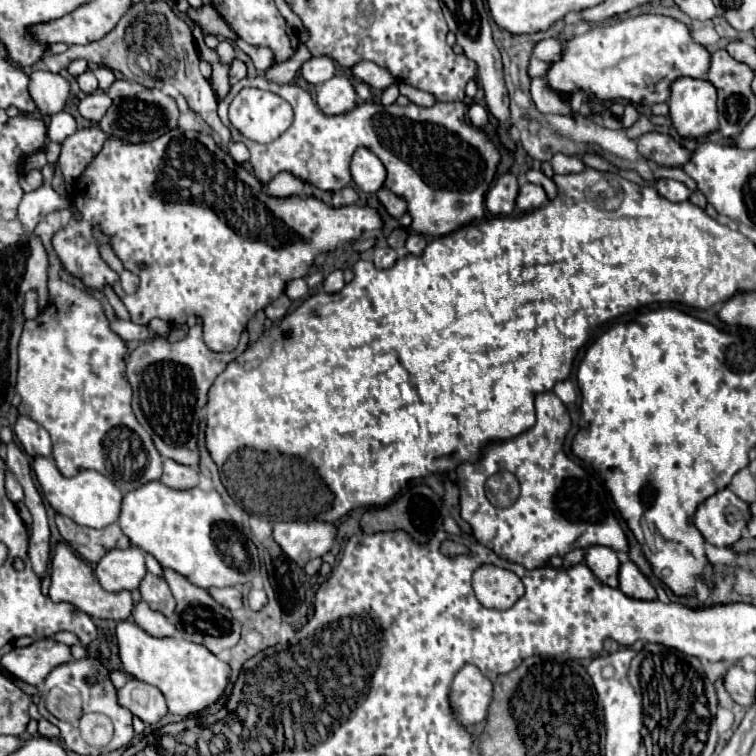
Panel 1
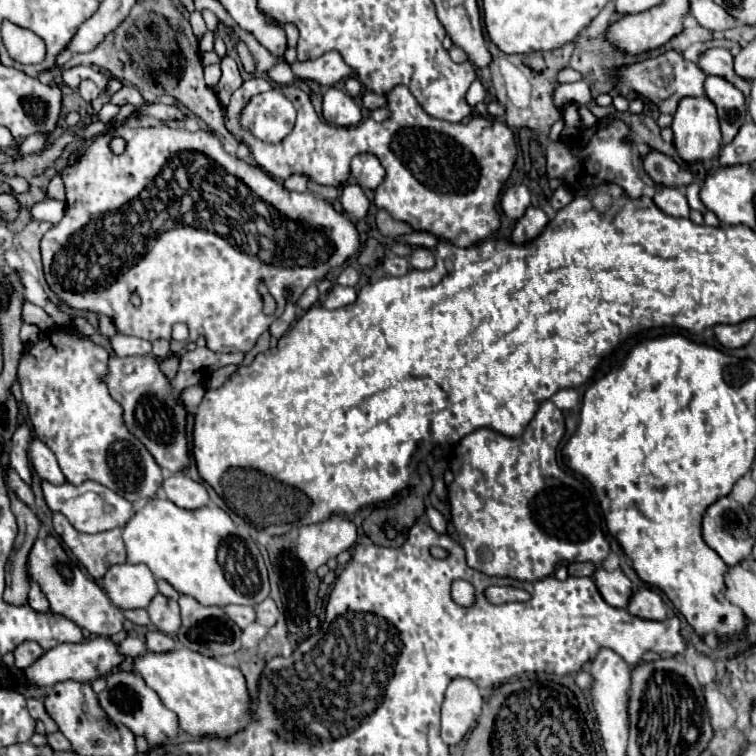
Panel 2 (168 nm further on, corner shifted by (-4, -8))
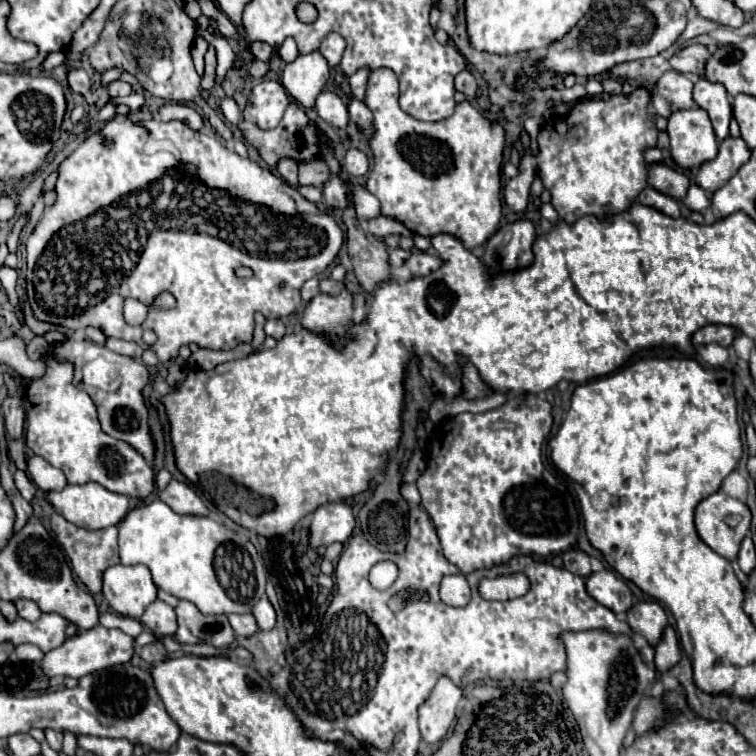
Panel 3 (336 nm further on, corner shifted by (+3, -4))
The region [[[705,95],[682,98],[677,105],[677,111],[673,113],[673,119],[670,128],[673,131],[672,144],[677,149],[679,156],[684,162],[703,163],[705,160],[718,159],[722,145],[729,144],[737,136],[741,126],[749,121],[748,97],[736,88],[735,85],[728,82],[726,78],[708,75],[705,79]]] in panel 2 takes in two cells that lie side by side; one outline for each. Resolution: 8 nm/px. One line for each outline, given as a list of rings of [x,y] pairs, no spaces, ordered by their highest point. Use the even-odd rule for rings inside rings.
[[[708,75],[704,88],[705,95],[717,108],[722,145],[729,144],[737,136],[741,126],[749,121],[748,97],[726,78],[719,76]]]
[[[707,95],[682,98],[672,116],[672,144],[684,162],[703,163],[705,160],[718,159],[722,147],[722,132],[717,108]]]

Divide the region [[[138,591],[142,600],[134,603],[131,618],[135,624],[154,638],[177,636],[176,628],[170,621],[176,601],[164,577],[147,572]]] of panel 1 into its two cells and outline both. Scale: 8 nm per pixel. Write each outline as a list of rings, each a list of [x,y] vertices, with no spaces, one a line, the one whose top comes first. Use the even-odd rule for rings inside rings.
[[[147,572],[139,585],[143,601],[154,612],[161,612],[165,617],[171,618],[175,611],[176,601],[164,577],[154,576]]]
[[[143,599],[134,603],[131,618],[139,628],[154,638],[168,638],[178,634],[170,618],[165,617],[161,612],[151,610]]]

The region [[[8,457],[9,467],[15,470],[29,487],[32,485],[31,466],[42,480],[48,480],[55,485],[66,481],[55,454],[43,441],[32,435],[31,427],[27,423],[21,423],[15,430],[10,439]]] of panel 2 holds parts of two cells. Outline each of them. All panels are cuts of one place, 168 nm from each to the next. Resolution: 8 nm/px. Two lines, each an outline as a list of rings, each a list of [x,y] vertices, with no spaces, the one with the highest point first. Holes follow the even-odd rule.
[[[21,423],[12,438],[8,447],[9,467],[19,474],[19,477],[29,487],[32,485],[32,471],[28,457],[28,446],[33,437],[31,427],[27,423]]]
[[[34,436],[31,438],[28,446],[28,457],[34,472],[42,480],[48,480],[51,483],[55,483],[55,485],[65,483],[66,478],[61,472],[57,457],[39,438]]]

